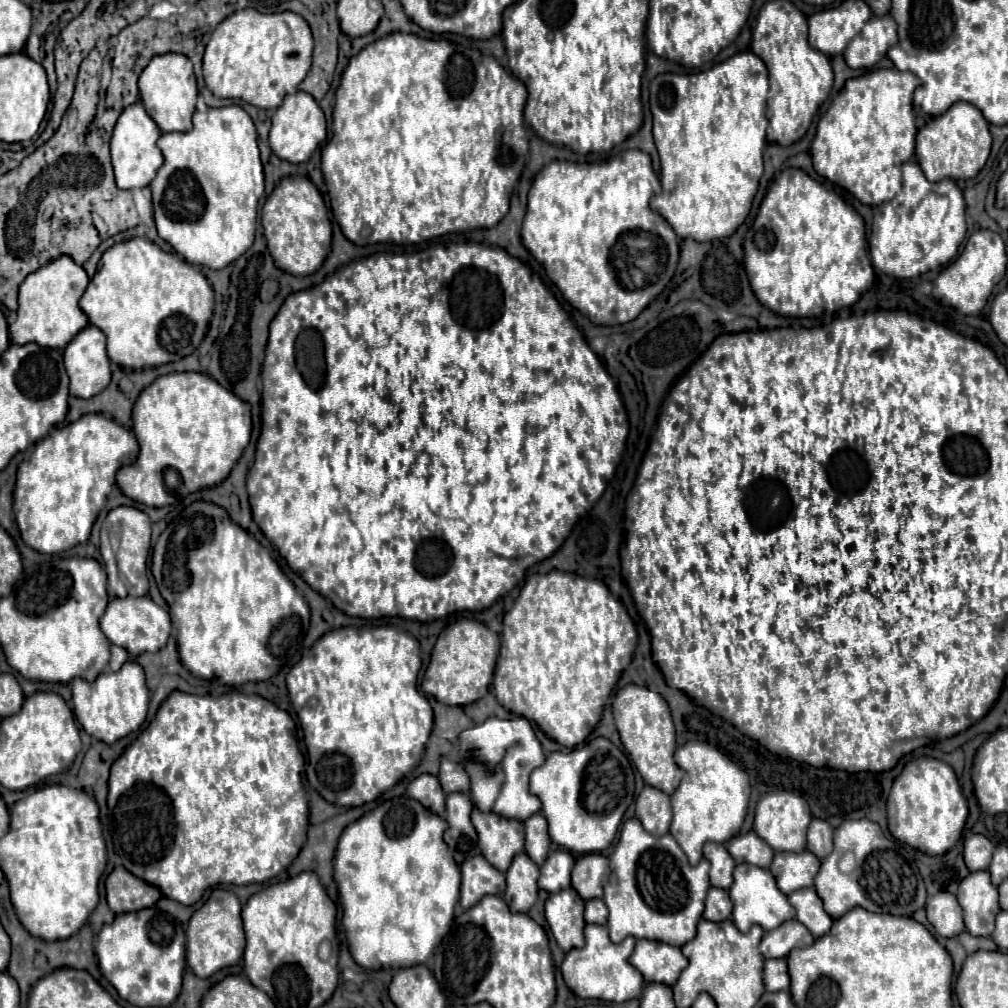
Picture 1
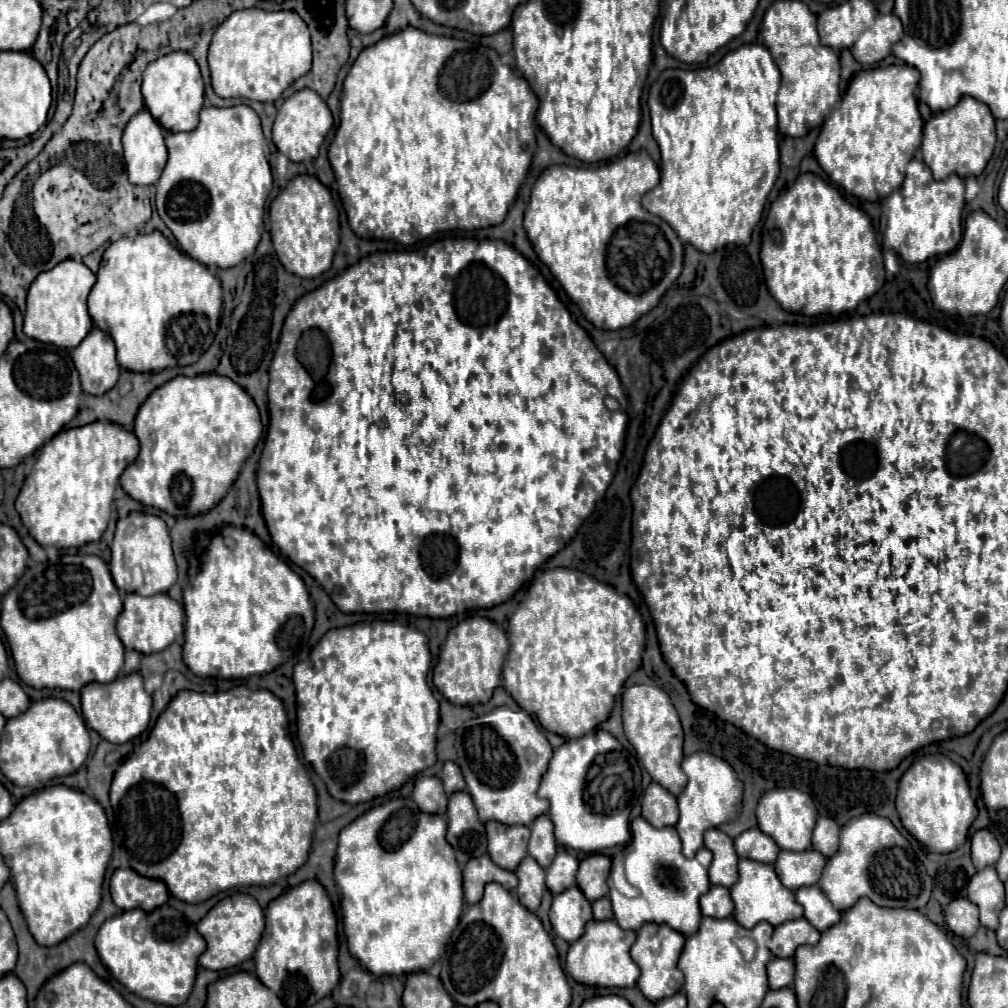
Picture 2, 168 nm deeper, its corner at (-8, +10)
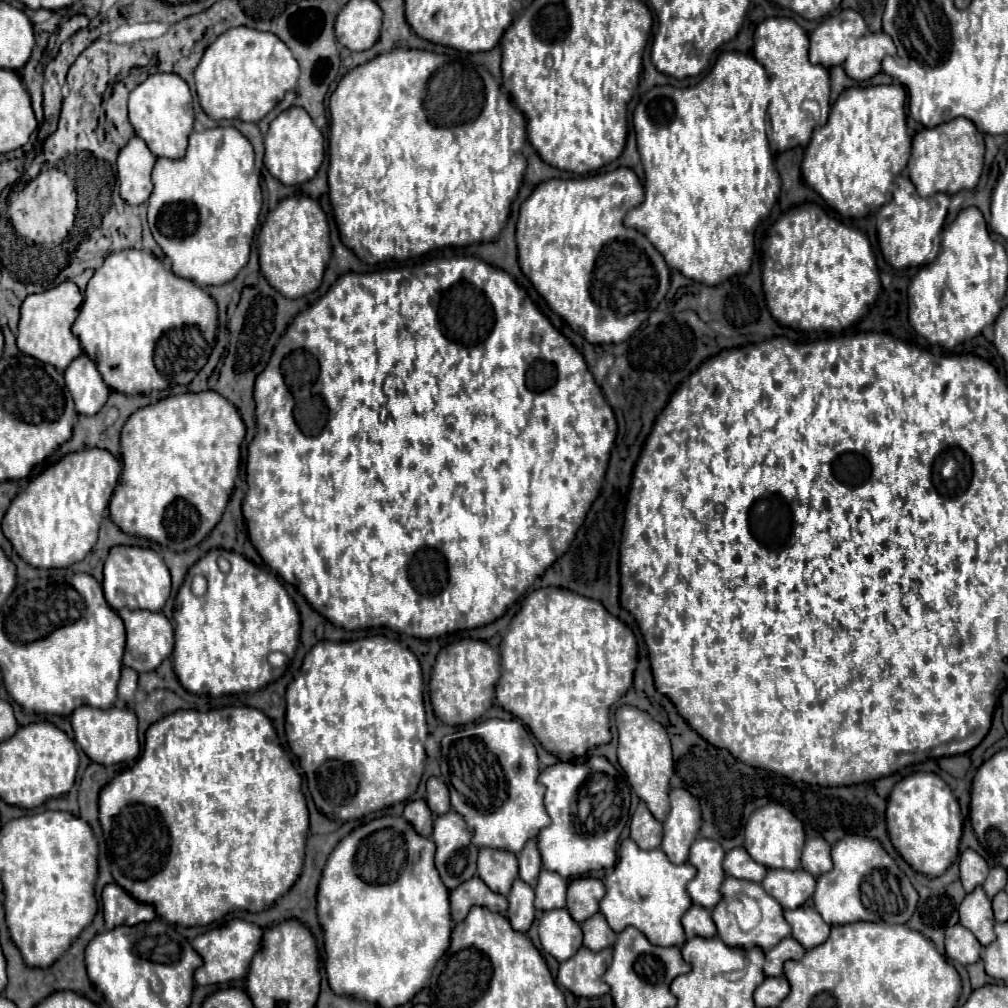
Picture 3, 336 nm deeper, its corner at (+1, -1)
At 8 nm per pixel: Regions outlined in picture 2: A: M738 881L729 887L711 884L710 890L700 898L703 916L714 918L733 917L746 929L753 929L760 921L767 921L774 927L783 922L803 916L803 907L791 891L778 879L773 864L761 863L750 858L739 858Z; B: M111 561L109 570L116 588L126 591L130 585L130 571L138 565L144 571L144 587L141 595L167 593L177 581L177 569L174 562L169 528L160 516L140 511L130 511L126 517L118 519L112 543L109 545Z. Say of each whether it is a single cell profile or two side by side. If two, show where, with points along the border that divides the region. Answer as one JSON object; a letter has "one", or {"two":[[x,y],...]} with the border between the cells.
{"A":{"two":[[729,888],[728,890],[734,905],[733,916]]},"B":"one"}

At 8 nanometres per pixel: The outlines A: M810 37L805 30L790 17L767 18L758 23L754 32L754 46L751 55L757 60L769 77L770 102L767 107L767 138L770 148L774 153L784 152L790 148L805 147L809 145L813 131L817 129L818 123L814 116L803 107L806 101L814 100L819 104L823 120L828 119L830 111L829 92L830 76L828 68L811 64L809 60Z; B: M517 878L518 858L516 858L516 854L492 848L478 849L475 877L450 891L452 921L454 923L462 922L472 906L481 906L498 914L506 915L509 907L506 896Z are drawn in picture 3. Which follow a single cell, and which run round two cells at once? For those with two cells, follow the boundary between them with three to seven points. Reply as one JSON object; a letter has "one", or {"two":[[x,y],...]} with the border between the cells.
{"A":"one","B":{"two":[[476,874],[492,891],[501,893],[505,897]]}}

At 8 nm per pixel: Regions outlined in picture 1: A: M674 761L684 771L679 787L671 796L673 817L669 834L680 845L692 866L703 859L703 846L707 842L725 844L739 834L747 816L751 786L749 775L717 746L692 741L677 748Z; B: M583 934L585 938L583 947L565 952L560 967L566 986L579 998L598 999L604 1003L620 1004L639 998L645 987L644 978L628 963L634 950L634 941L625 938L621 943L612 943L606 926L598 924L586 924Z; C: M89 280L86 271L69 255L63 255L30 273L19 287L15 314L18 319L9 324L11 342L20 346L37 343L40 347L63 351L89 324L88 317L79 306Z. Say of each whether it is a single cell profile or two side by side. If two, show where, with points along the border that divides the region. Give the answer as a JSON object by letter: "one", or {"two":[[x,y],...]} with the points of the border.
{"A":"one","B":"one","C":"one"}

